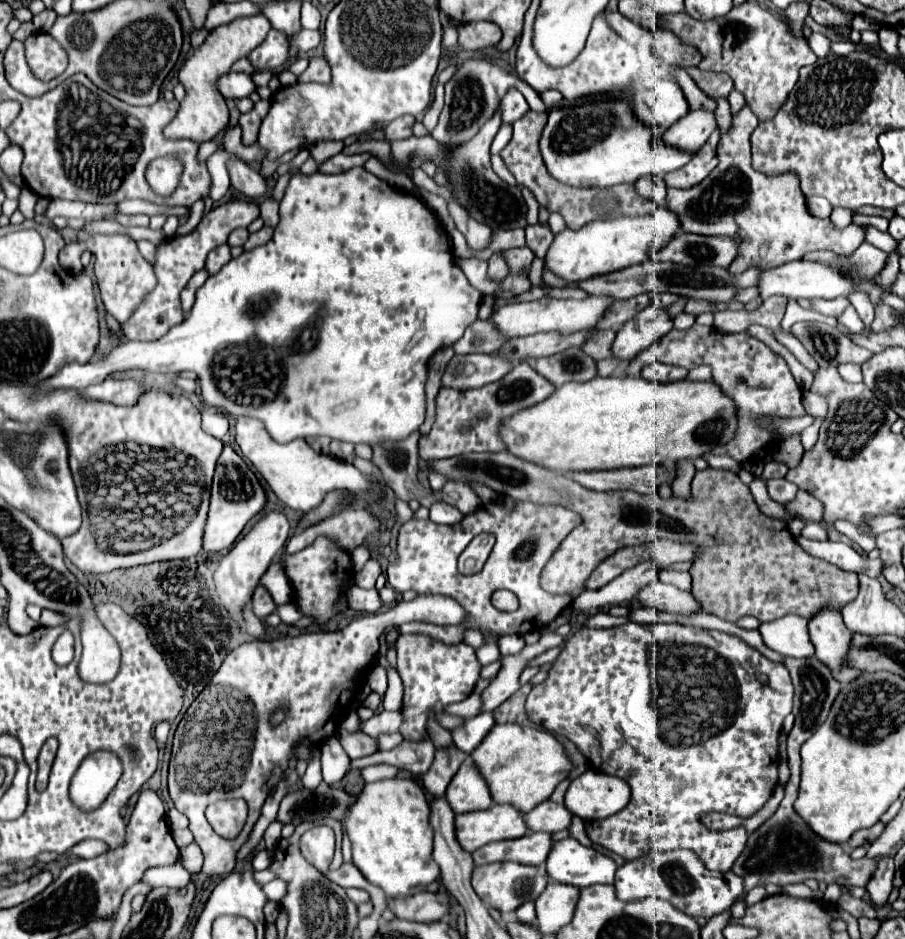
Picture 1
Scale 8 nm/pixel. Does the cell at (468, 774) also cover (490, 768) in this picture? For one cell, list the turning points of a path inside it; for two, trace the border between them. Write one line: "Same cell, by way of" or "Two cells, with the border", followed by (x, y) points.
Two cells, with the border (470, 756), (471, 760), (474, 762), (474, 765), (479, 769), (481, 776), (486, 780), (487, 788), (489, 788), (491, 798), (493, 799), (494, 803)

